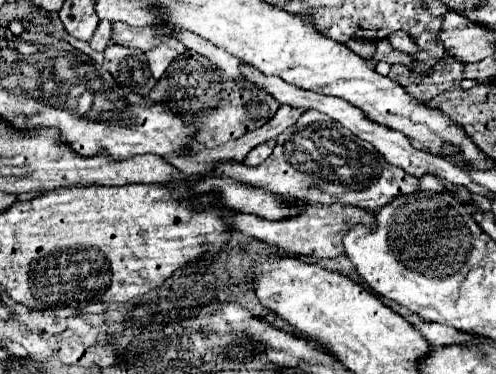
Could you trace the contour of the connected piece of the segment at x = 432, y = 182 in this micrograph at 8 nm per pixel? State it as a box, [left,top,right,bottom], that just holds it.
[418,174,442,192]

